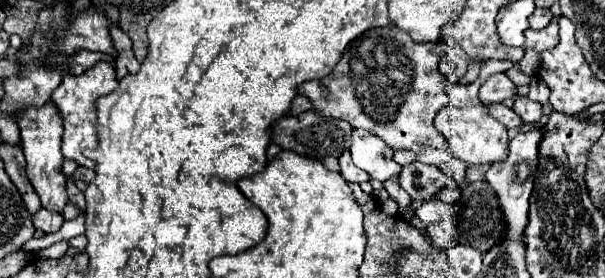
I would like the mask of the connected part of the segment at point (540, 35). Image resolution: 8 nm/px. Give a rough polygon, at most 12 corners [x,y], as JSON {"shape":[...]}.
{"shape":[[559,24],[525,32],[525,48],[537,52],[557,46]]}

